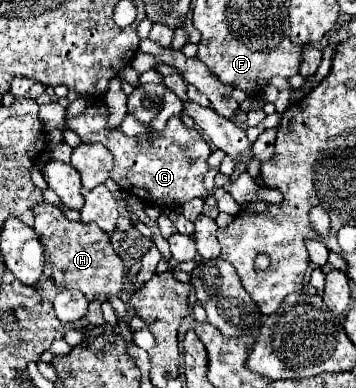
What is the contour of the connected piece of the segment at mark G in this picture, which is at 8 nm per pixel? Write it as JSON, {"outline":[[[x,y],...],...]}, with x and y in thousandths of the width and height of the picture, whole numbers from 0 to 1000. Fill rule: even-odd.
{"outline":[[[261,265],[228,296],[188,302],[183,327],[211,338],[228,353],[228,363],[289,369],[317,394],[323,425],[312,436],[312,461],[340,487],[362,497],[402,492],[419,518],[435,518],[452,534],[508,534],[548,508],[581,513],[593,503],[593,492],[576,492],[576,477],[570,477],[576,446],[587,441],[581,410],[593,399],[593,384],[553,332],[520,327],[508,302],[480,302],[463,332],[441,343],[357,353],[340,343],[334,327],[306,332],[301,302],[306,302],[306,286],[295,265]]]}

